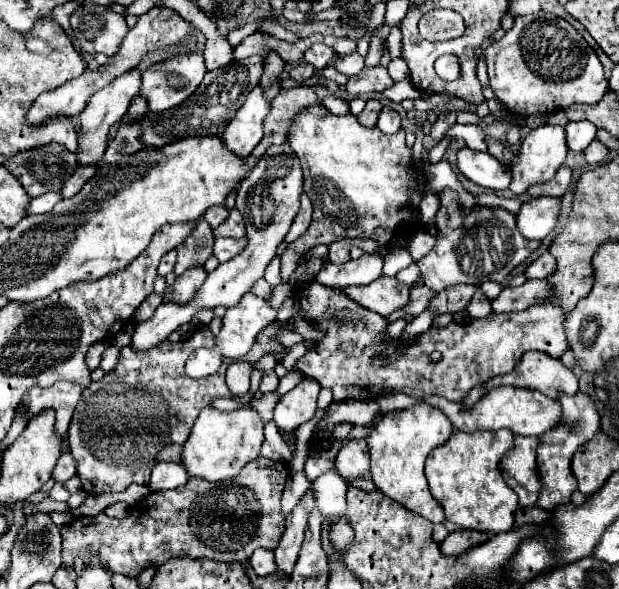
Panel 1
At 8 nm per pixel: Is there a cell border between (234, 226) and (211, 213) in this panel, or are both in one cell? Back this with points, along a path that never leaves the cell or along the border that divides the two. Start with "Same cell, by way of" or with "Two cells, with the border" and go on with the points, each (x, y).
Two cells, with the border (213, 229), (216, 229), (220, 224), (222, 224), (222, 222), (226, 221), (226, 218), (228, 218), (228, 216), (230, 215), (231, 210)

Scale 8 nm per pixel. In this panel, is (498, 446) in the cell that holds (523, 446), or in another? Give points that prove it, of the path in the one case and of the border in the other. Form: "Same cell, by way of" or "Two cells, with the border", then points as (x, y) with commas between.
Two cells, with the border (515, 435), (514, 446), (503, 457), (499, 467), (500, 472), (503, 474), (504, 482), (507, 482), (507, 485), (516, 492), (519, 498), (519, 508)

